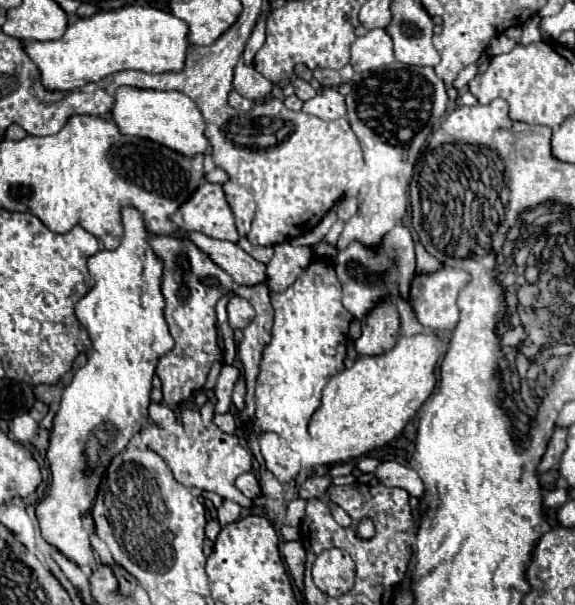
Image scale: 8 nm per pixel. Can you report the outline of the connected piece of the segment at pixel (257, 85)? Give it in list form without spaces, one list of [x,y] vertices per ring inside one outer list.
[[[239,61],[235,67],[233,87],[239,95],[253,101],[261,101],[273,91],[273,83],[267,81],[259,71],[255,71],[255,67],[247,67],[243,61]]]

